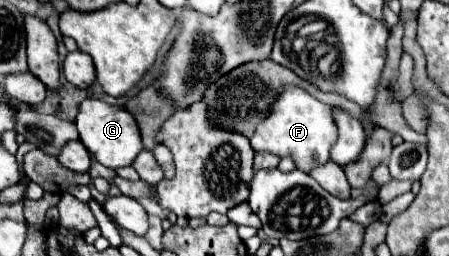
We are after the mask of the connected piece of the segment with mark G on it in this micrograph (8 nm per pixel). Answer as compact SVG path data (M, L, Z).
M85 99L79 105L79 113L75 117L75 125L77 125L77 131L79 131L81 143L105 167L117 169L117 167L131 165L133 159L143 151L139 127L137 127L135 119L133 119L133 115L129 111L125 111L123 107L107 105L103 101L99 101L99 99Z

